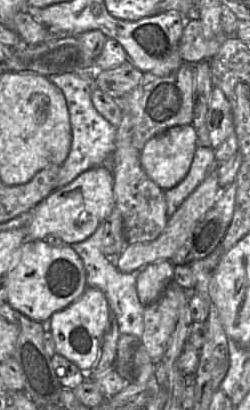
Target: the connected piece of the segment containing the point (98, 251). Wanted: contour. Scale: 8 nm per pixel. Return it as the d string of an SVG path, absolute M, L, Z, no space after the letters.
M106 219L99 224L96 231L86 240L73 243L70 246L77 252L83 261L86 270L86 282L88 287L101 290L108 301L111 312L116 317L121 334L130 334L142 338L144 332L144 313L146 307L141 304L136 288L136 281L142 268L138 268L132 273L119 271L112 259L103 252L103 232L104 226L109 220Z

